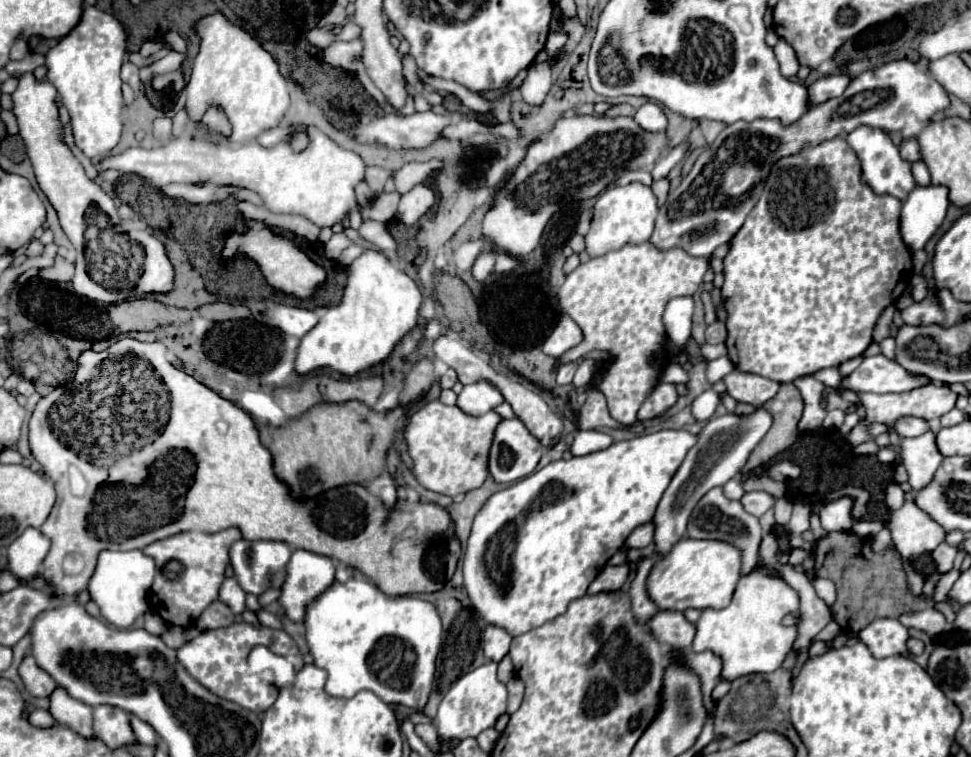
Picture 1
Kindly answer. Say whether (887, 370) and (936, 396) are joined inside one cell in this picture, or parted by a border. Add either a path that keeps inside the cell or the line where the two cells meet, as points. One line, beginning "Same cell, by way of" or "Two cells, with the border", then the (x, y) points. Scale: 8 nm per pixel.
Two cells, with the border (858, 394), (863, 394), (864, 392), (880, 394), (904, 393), (905, 391), (916, 389), (923, 385), (928, 385), (930, 382)

